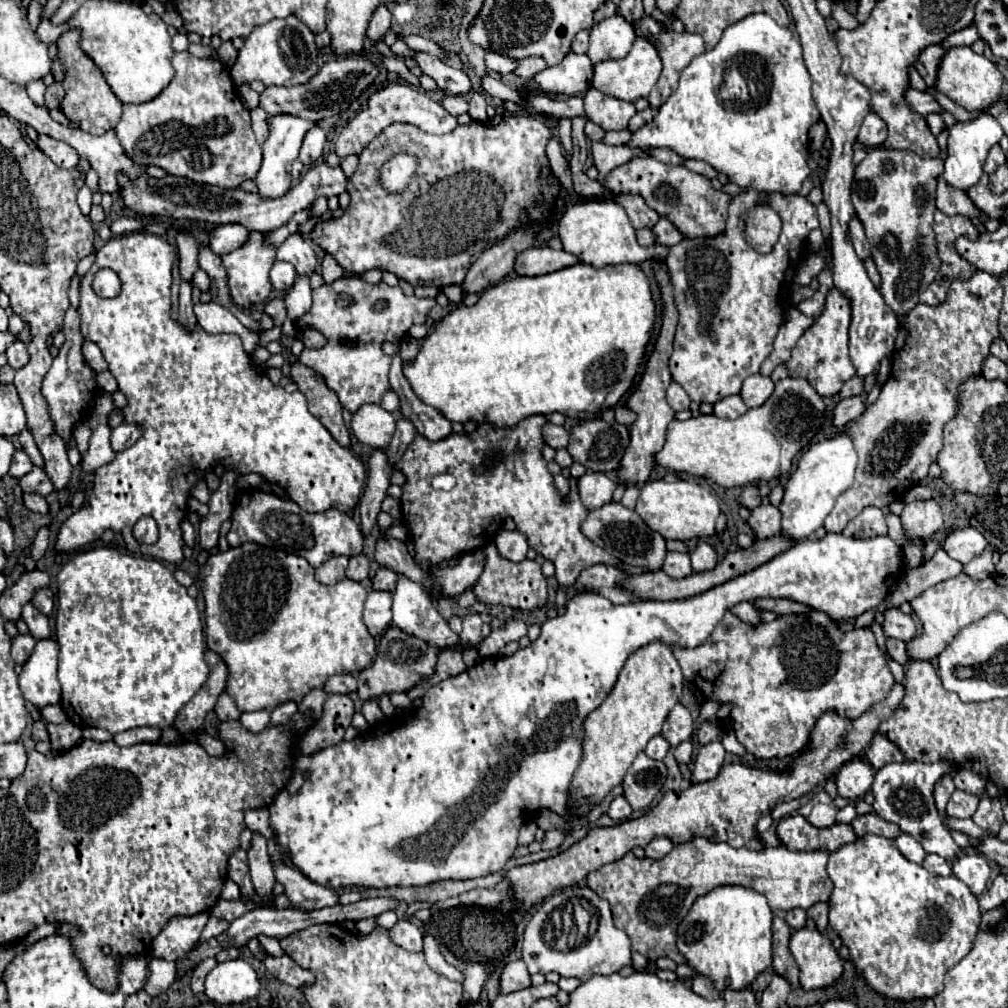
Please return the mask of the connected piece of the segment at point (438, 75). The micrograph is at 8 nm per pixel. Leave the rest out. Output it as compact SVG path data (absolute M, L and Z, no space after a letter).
M417 52L415 60L421 66L423 74L431 76L443 92L461 96L461 94L467 94L471 90L471 80L469 80L465 70L453 68L447 62L441 62L439 58L433 58L425 52Z

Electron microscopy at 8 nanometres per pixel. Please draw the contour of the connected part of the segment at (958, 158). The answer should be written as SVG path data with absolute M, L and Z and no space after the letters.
M983 114L971 122L957 122L955 126L949 128L949 142L947 142L947 150L949 156L945 160L945 172L943 178L951 188L959 188L959 190L967 190L971 186L975 186L983 174L983 164L987 158L987 152L993 144L997 144L1003 136L1003 130L997 122L997 118Z

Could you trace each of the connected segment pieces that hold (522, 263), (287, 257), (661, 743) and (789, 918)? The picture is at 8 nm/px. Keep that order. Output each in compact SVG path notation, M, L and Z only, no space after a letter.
M549 246L529 248L529 252L523 252L521 256L517 256L515 272L519 276L541 276L541 274L549 274L549 272L557 272L561 268L573 266L577 262L579 258L565 250L553 250Z
M291 234L279 248L277 260L291 262L301 276L309 276L315 270L315 252L301 234Z
M657 734L657 736L653 736L653 738L649 740L649 744L647 744L647 748L645 748L645 754L647 754L649 758L663 760L665 754L667 754L667 750L669 750L669 742L667 742L661 734Z
M793 908L793 910L789 910L789 912L785 914L785 922L789 924L789 928L799 930L799 928L805 926L805 922L807 922L807 914L805 914L803 908Z

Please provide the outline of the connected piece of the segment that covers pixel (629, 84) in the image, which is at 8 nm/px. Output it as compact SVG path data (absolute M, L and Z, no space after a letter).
M637 38L625 60L607 60L607 62L595 64L595 76L591 80L591 86L613 98L635 102L637 98L649 96L659 74L661 74L661 58L657 56L655 46L645 38Z

